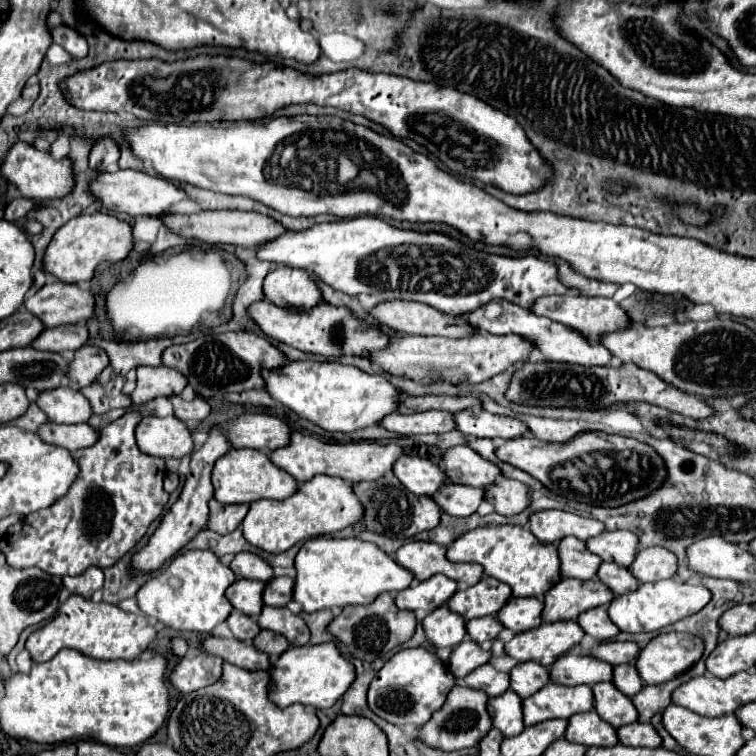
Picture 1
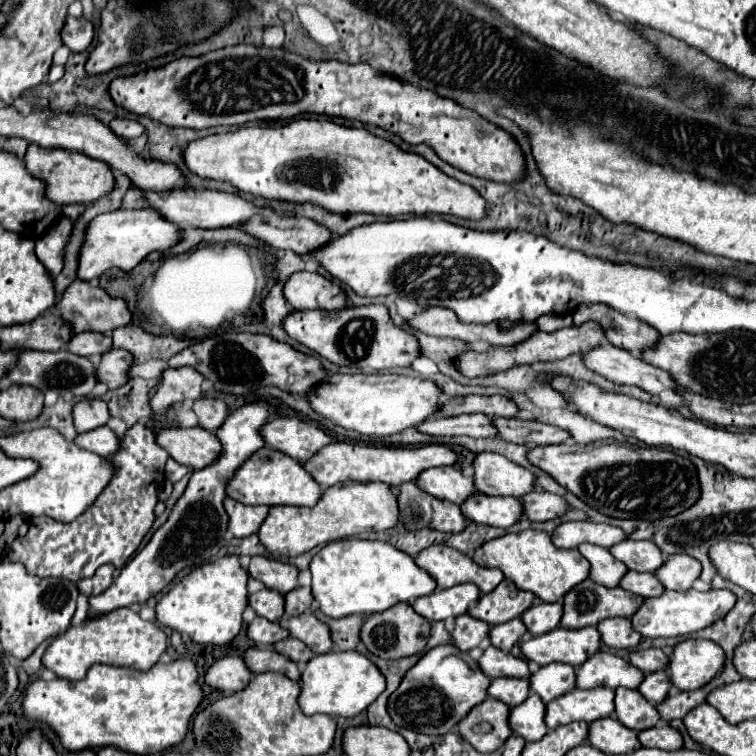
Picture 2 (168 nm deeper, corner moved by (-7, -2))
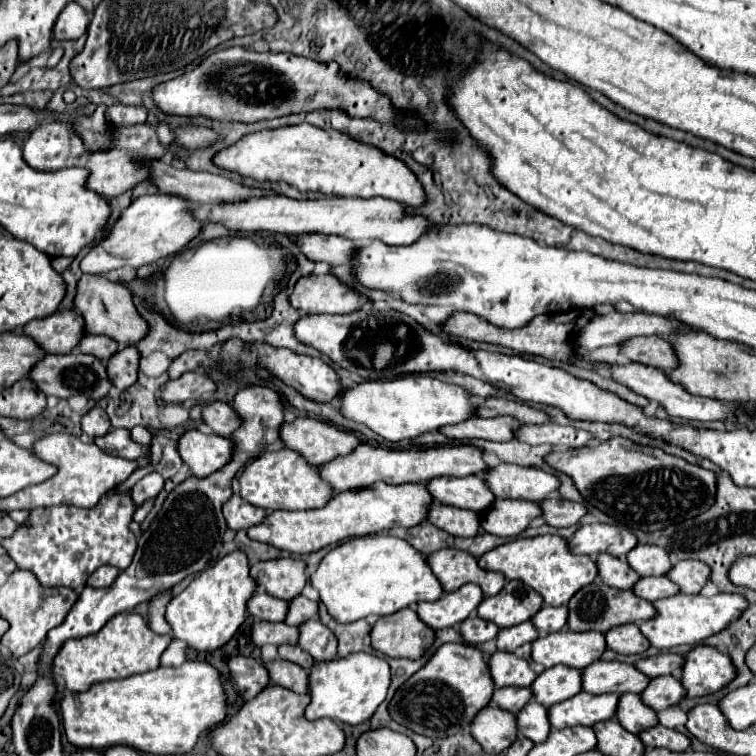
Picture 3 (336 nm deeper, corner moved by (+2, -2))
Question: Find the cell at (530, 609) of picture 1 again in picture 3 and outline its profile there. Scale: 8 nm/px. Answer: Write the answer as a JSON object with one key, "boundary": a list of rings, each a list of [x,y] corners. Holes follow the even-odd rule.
{"boundary":[[[545,605],[531,621],[537,627],[539,635],[547,635],[547,633],[555,633],[559,629],[563,629],[567,625],[567,615],[569,615],[569,607],[551,607]]]}

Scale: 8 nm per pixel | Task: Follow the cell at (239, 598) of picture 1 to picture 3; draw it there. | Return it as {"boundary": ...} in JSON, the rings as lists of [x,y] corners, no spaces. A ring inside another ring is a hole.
{"boundary":[[[267,593],[261,595],[253,595],[247,603],[247,611],[261,621],[285,621],[287,611],[289,611],[289,603],[277,597],[271,597]]]}

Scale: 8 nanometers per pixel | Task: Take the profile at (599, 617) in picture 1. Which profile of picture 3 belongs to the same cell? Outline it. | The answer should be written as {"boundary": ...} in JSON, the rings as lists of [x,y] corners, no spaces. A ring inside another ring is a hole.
{"boundary":[[[637,625],[617,627],[615,631],[607,631],[605,639],[607,639],[609,649],[613,649],[615,653],[623,653],[623,655],[645,653],[651,647],[651,643],[647,641],[647,637],[643,637]]]}

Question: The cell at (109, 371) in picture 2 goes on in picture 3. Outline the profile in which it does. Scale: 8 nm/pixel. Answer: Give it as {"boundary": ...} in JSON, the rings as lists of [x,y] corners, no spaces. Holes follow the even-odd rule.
{"boundary":[[[125,347],[123,351],[117,351],[115,357],[107,361],[107,373],[111,375],[111,381],[117,389],[125,391],[137,381],[139,357],[141,355],[137,347]]]}

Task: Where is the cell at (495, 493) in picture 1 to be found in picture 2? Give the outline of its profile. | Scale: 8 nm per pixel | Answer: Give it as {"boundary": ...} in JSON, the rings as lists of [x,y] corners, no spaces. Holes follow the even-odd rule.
{"boundary":[[[540,489],[530,491],[528,495],[520,497],[520,501],[524,507],[524,515],[530,521],[548,521],[548,519],[554,519],[566,511],[566,501],[562,497],[540,491]]]}

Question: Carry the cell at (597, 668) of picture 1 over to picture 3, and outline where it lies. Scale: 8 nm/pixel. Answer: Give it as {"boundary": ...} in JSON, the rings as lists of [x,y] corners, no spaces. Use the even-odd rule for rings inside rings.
{"boundary":[[[595,661],[591,667],[583,669],[583,691],[601,693],[643,693],[649,685],[649,677],[637,667],[619,661]]]}

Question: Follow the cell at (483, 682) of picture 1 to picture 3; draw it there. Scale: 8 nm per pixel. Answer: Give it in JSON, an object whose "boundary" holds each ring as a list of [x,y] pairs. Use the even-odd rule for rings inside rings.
{"boundary":[[[505,687],[505,689],[495,689],[493,693],[493,705],[517,713],[521,711],[533,697],[533,691],[529,687]]]}

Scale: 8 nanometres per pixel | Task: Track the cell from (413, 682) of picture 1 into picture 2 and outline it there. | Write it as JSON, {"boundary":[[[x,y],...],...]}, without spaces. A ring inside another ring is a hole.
{"boundary":[[[438,645],[426,651],[418,663],[402,677],[398,689],[388,697],[388,715],[398,727],[426,735],[444,735],[456,731],[456,723],[482,699],[486,699],[490,679],[472,663],[472,659],[454,645]]]}

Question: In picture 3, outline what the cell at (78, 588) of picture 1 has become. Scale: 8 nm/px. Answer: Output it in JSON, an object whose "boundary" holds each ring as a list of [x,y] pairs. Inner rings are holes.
{"boundary":[[[103,565],[103,567],[99,567],[91,577],[89,577],[89,581],[87,581],[87,585],[89,587],[107,587],[107,585],[111,585],[115,579],[117,579],[117,575],[119,575],[119,569],[117,567],[113,567],[113,565]]]}

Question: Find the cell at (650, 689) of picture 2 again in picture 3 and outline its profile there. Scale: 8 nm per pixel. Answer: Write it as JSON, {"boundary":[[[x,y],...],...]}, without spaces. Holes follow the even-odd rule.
{"boundary":[[[659,677],[651,679],[651,687],[643,691],[643,703],[649,705],[653,711],[663,711],[669,707],[679,705],[679,701],[687,695],[685,687],[675,677]]]}

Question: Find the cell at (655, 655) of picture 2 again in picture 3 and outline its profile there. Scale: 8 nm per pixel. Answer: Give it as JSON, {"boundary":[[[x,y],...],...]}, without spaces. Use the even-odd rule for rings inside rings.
{"boundary":[[[667,653],[667,655],[657,655],[657,657],[649,657],[649,659],[641,659],[637,663],[639,671],[643,671],[647,677],[655,679],[655,677],[661,677],[661,675],[675,675],[685,663],[685,657],[683,655],[673,655],[673,653]]]}

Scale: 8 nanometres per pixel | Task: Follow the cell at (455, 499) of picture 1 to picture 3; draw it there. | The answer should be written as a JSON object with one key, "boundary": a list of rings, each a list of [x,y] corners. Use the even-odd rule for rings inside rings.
{"boundary":[[[497,499],[491,511],[483,513],[483,529],[499,537],[515,537],[523,533],[531,521],[539,519],[541,507],[531,501],[509,501]]]}

